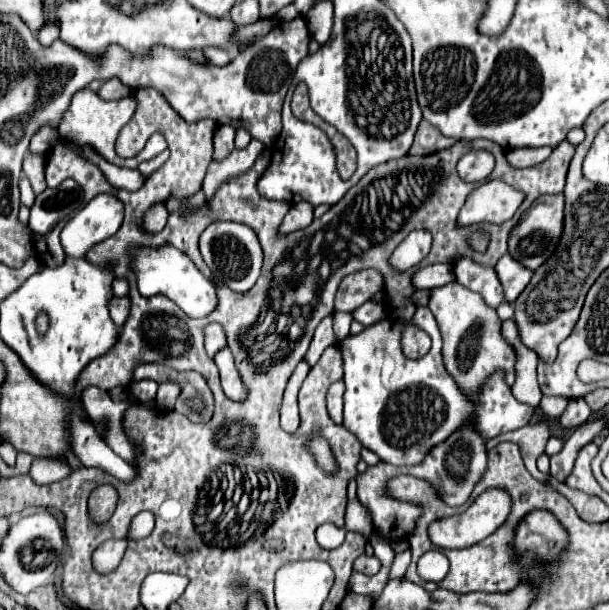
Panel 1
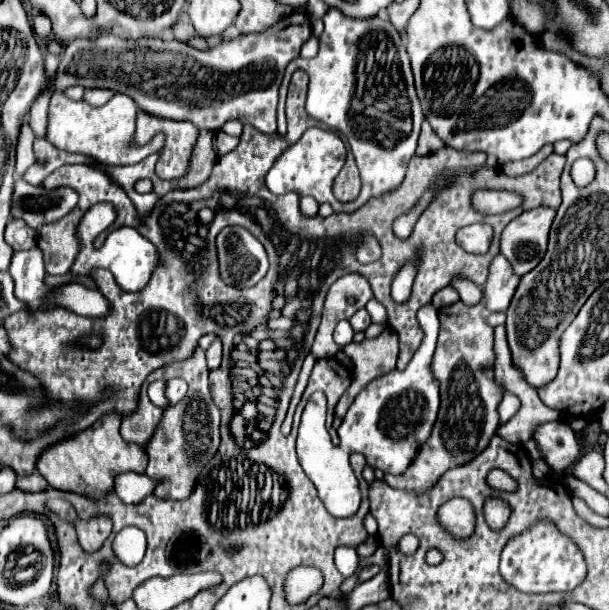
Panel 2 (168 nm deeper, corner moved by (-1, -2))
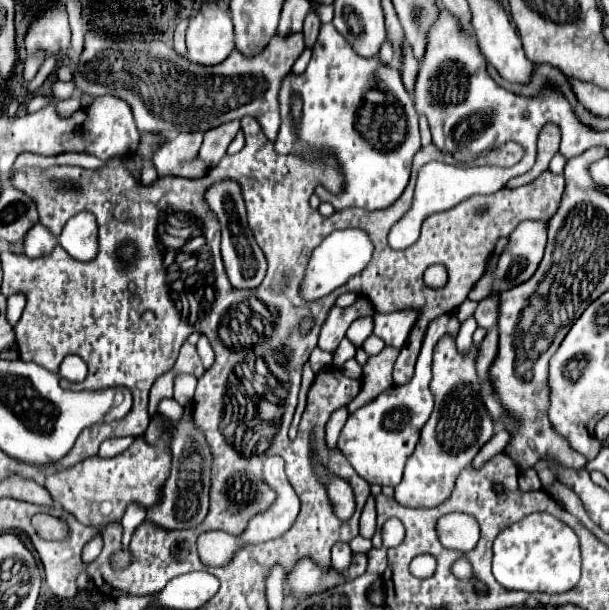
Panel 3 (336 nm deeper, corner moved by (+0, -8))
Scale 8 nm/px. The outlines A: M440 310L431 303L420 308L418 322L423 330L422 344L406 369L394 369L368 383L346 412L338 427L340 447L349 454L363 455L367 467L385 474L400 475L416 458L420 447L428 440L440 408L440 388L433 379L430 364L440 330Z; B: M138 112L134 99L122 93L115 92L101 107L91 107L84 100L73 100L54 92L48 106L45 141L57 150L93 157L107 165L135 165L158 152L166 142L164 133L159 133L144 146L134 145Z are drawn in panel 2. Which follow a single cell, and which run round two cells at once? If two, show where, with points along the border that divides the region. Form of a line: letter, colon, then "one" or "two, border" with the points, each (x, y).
A: one
B: one

